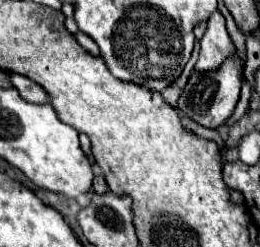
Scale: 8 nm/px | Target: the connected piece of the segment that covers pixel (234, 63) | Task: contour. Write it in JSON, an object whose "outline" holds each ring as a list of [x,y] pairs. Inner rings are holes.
{"outline":[[[235,54],[217,72],[193,72],[181,92],[181,98],[177,100],[177,108],[193,122],[215,130],[223,126],[233,114],[235,104],[239,100],[239,90],[241,90],[241,62]]]}

